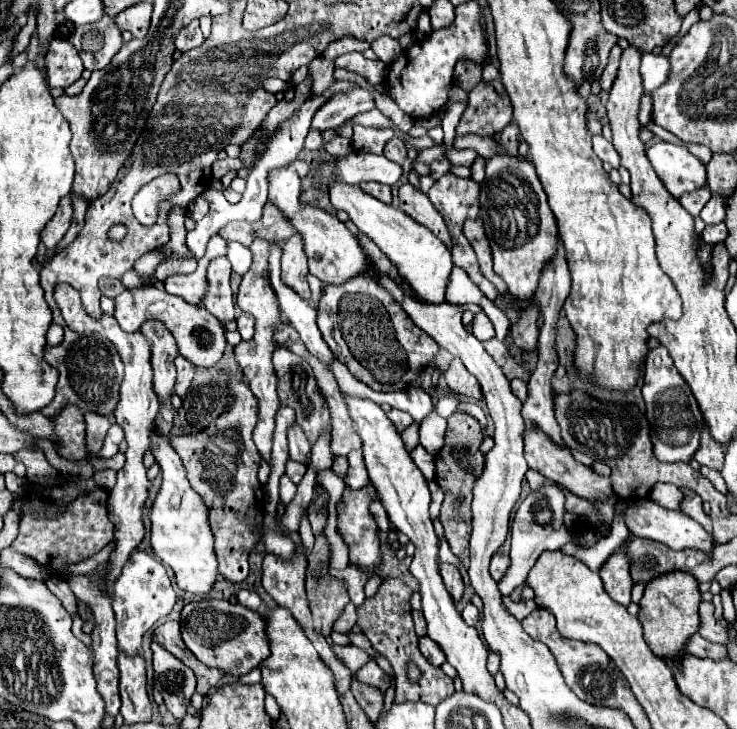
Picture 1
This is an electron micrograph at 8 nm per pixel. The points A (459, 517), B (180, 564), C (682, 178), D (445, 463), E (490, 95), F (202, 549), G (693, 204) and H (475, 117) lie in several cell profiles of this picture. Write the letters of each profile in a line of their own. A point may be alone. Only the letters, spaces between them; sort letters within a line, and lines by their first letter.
A D
B F
C
E H
G

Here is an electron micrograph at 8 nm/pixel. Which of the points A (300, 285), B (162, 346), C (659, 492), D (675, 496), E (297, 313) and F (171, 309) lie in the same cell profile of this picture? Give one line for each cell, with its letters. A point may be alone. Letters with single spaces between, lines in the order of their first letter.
A
B
C D
E
F

